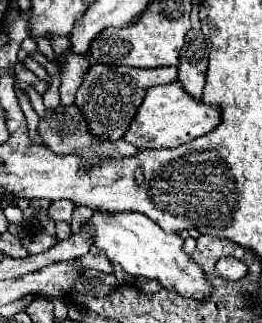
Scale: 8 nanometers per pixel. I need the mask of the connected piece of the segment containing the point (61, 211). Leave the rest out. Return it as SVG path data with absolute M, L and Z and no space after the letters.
M60 199L50 205L48 215L52 221L66 221L68 223L72 219L72 211L74 211L74 205L68 199Z

